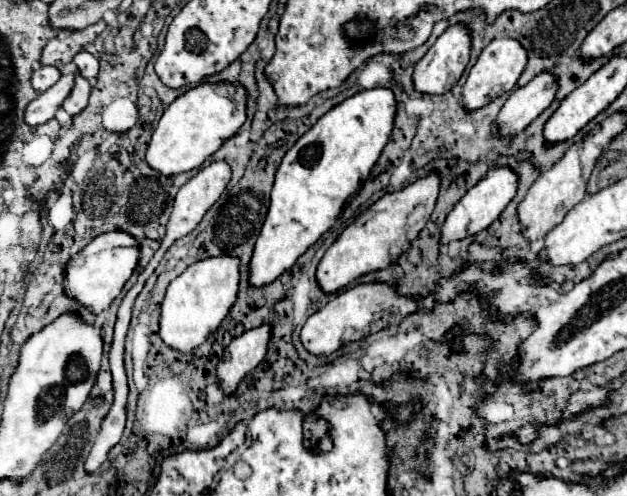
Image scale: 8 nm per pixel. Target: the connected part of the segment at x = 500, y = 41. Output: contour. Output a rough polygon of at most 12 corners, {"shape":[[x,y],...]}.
{"shape":[[493,39],[471,67],[461,107],[471,113],[511,91],[527,51]]}

